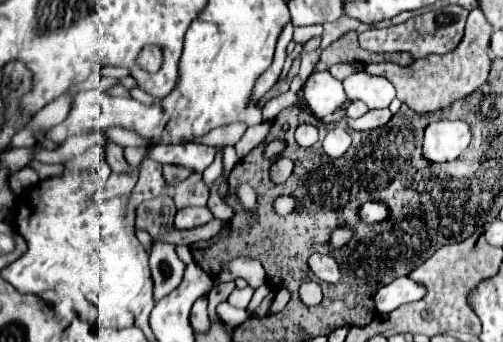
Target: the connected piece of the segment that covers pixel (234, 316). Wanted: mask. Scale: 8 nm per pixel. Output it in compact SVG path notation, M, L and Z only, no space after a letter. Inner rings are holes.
M227 301L220 303L216 311L223 321L229 321L233 325L241 325L245 319L249 319L247 311L237 309L237 307L231 307Z

